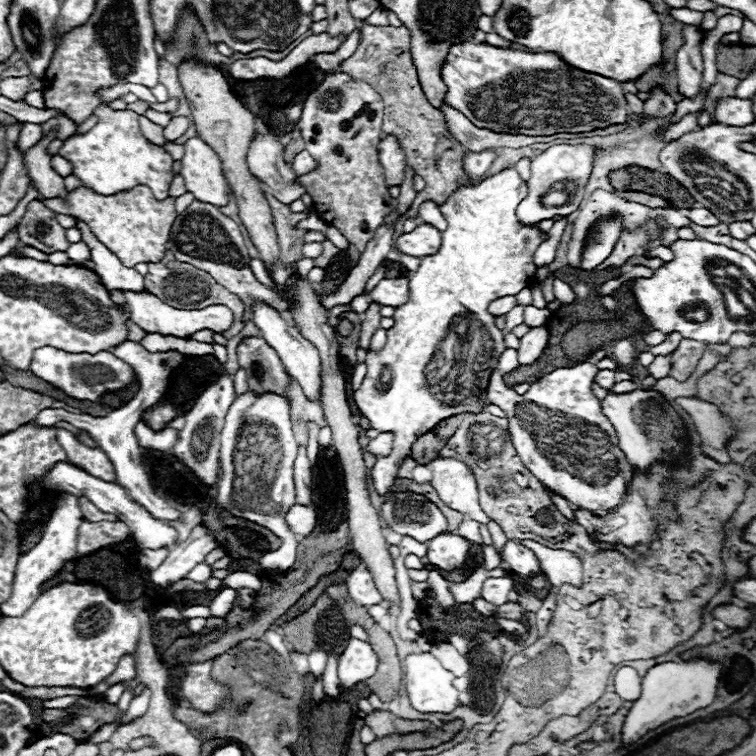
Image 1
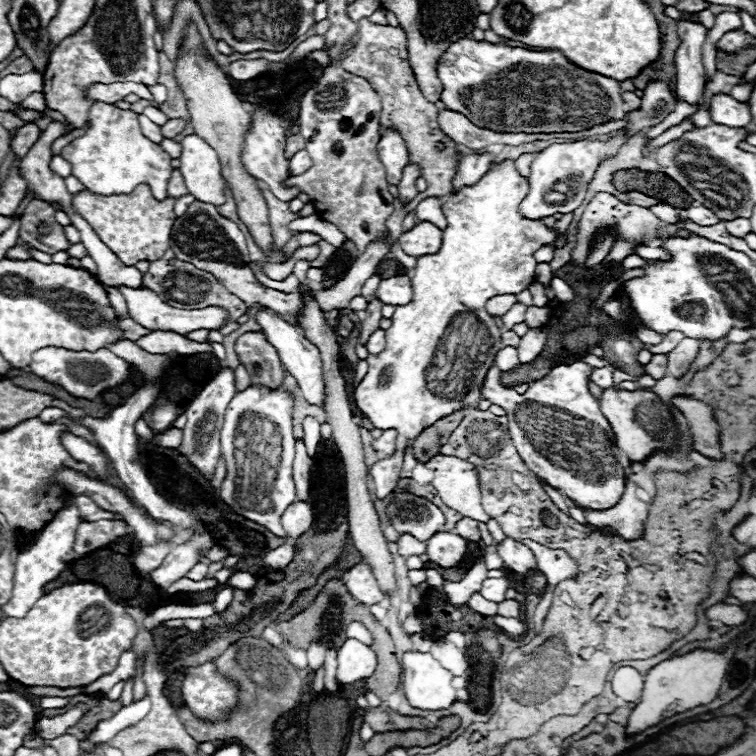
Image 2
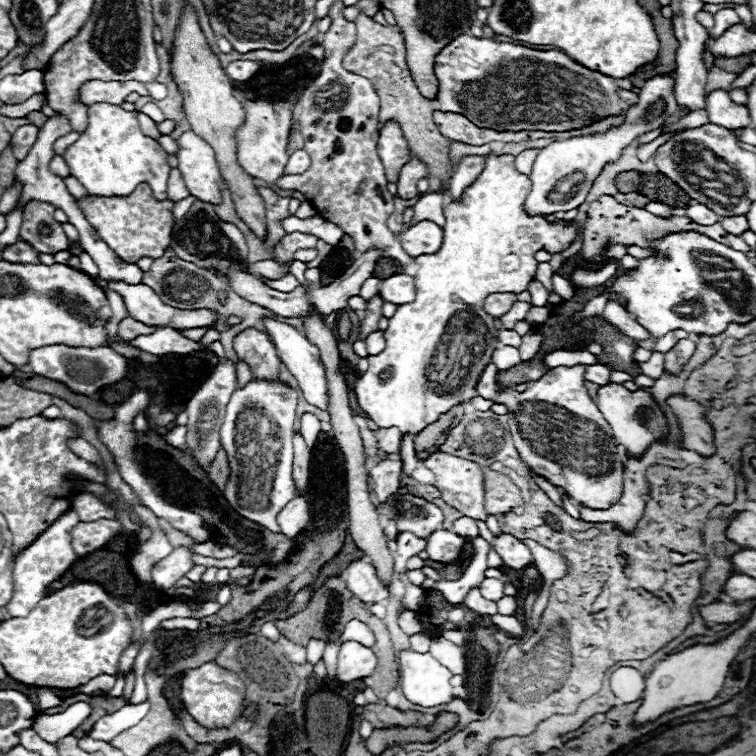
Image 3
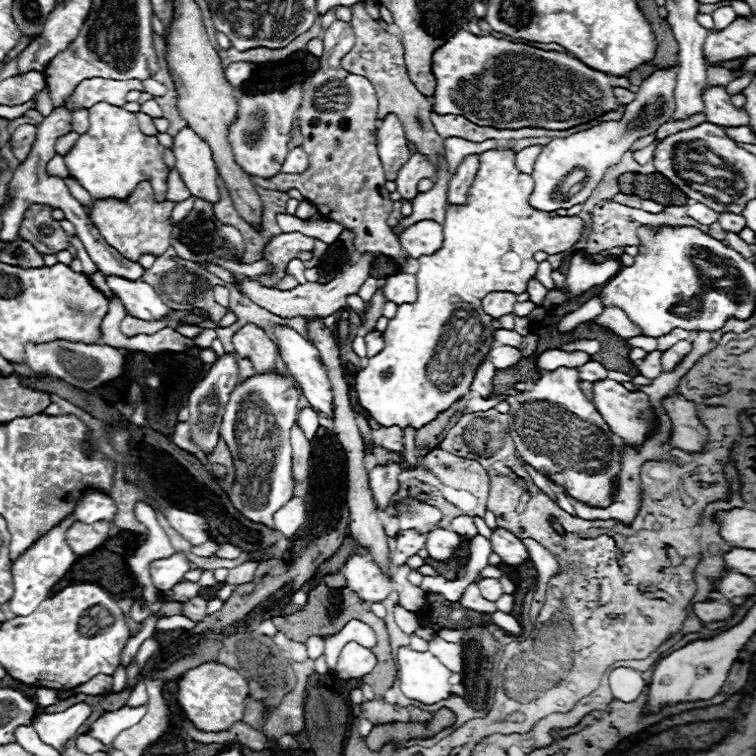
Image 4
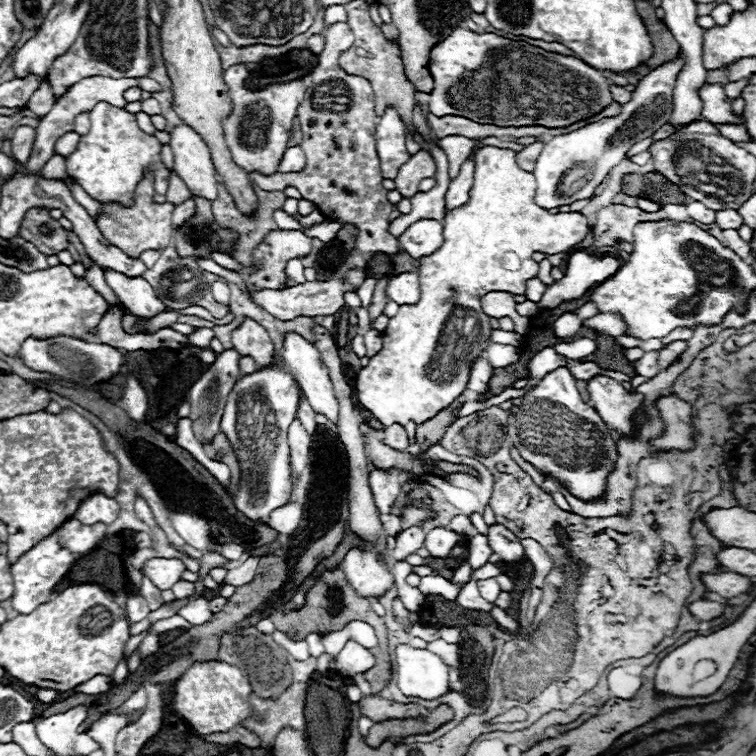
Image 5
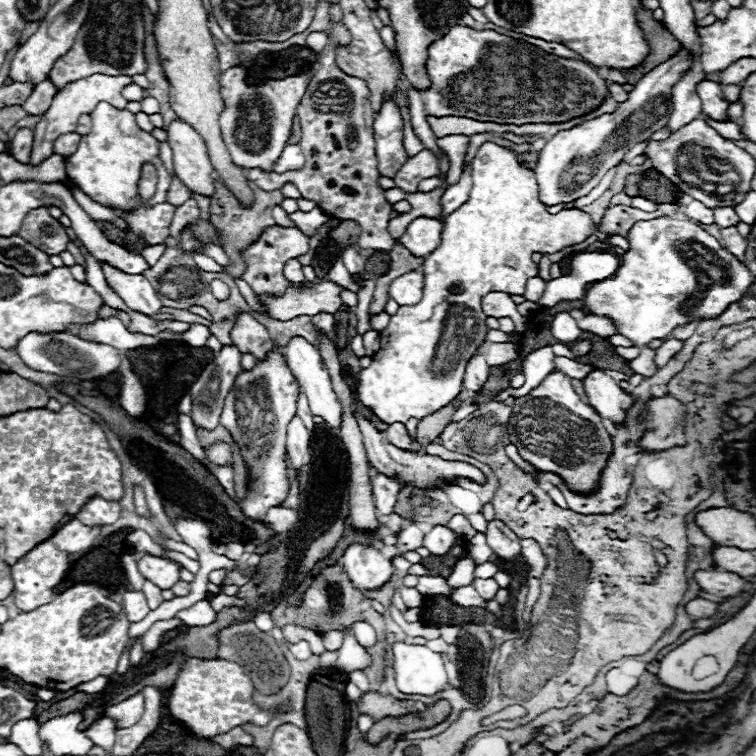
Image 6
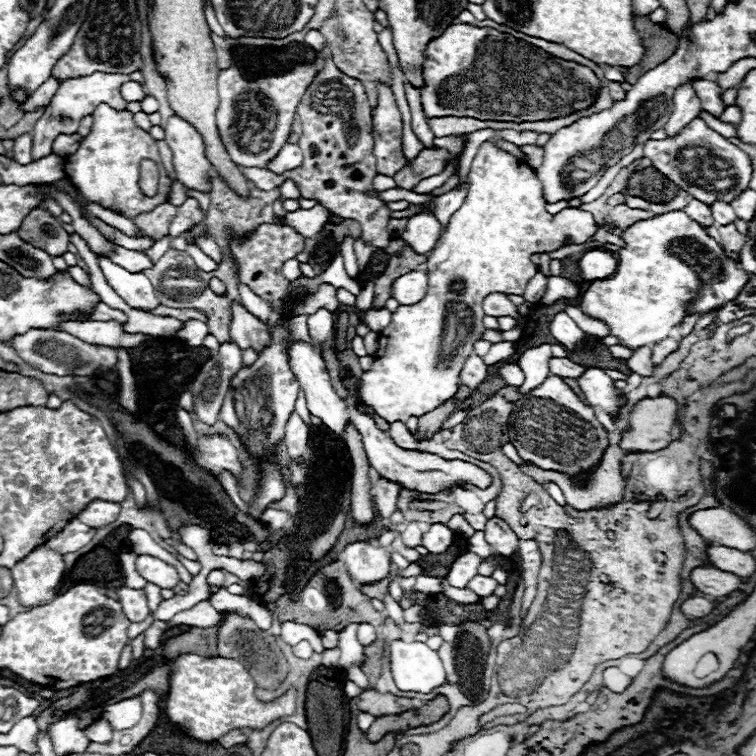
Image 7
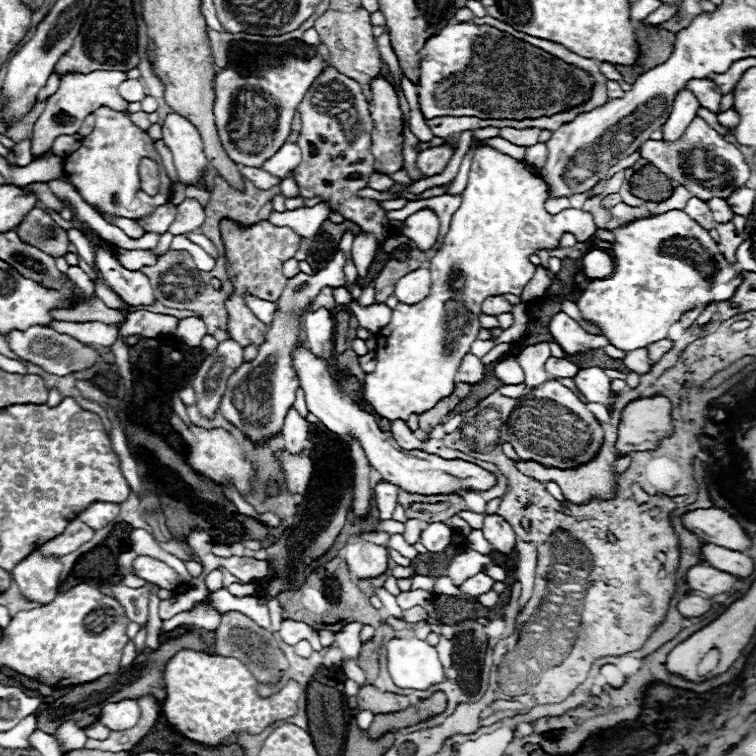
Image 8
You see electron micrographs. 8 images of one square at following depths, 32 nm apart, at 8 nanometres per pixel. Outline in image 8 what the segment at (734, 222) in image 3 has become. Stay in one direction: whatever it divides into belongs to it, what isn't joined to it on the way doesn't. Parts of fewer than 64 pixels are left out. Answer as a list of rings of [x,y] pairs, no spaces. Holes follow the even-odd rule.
[[[712,198],[712,200],[708,200],[706,204],[708,204],[708,208],[710,208],[712,214],[714,214],[714,222],[724,224],[724,222],[730,222],[730,220],[732,220],[734,212],[732,212],[732,208],[730,208],[724,200],[720,200],[720,198]]]

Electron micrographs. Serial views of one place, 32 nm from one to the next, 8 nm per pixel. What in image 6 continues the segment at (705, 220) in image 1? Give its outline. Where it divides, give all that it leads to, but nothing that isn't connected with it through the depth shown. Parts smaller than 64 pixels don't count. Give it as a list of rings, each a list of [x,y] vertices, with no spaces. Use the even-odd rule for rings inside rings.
[[[692,200],[686,208],[686,214],[688,218],[692,218],[694,222],[700,222],[700,224],[714,224],[714,210],[706,208],[702,202],[698,200]]]

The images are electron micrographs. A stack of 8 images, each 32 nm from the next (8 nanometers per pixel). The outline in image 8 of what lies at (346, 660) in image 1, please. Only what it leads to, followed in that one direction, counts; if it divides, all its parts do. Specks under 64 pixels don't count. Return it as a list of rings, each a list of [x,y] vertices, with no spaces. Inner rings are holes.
[[[350,622],[346,624],[338,634],[336,634],[336,646],[342,650],[342,662],[346,660],[358,660],[362,644],[360,644],[360,622]]]

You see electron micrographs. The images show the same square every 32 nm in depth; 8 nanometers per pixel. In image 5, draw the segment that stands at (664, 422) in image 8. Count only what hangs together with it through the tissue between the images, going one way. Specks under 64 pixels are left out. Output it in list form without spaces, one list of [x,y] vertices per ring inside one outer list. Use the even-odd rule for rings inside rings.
[[[664,396],[658,400],[658,410],[666,422],[666,432],[660,440],[652,444],[656,448],[694,448],[694,428],[692,428],[692,406],[676,396]]]

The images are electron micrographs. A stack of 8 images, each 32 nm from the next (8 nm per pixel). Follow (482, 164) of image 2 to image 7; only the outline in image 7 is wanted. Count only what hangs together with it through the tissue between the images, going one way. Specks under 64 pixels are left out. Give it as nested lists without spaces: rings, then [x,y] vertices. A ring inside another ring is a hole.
[[[466,180],[466,184],[462,186],[462,188],[452,188],[450,192],[446,192],[446,194],[442,194],[442,196],[438,196],[436,198],[436,218],[440,220],[440,224],[442,224],[442,230],[446,228],[446,224],[448,224],[448,218],[452,216],[452,212],[456,212],[460,206],[462,206],[462,202],[466,200],[466,194],[468,194],[468,180]]]

